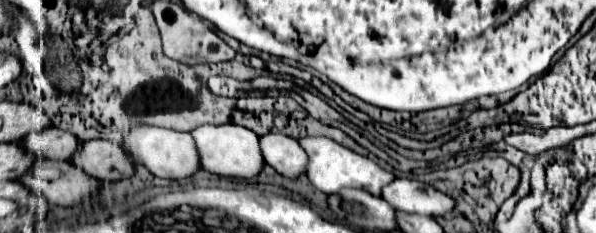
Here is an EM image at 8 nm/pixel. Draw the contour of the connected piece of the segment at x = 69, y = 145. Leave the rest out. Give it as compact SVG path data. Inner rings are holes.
M49 127L41 133L35 133L27 139L21 141L21 145L27 151L33 151L37 155L43 155L47 159L55 159L55 161L71 161L75 157L75 153L81 147L81 139L77 139L75 135L71 135L69 131L63 131L59 127Z

